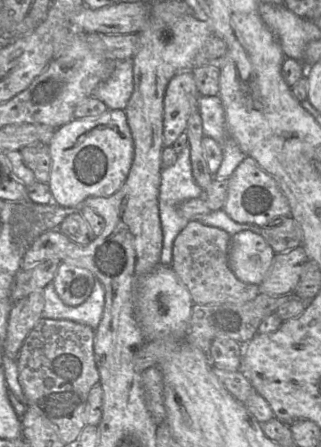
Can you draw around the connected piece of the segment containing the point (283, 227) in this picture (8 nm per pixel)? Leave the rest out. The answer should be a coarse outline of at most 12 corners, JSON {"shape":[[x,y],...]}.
{"shape":[[291,216],[277,217],[261,229],[275,254],[303,245]]}

